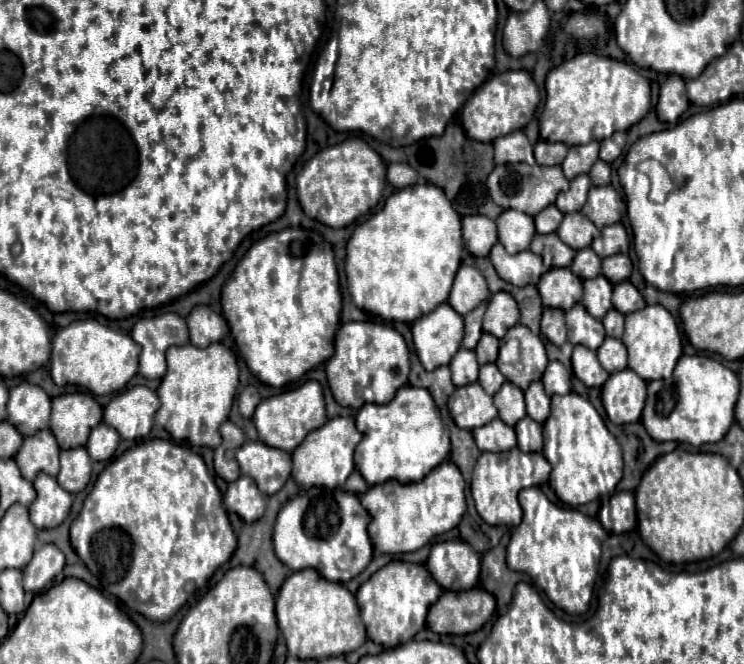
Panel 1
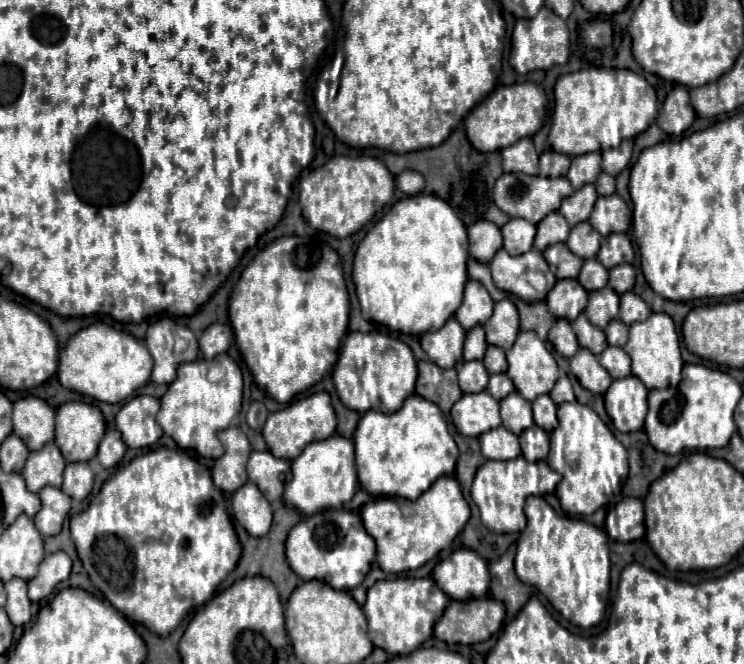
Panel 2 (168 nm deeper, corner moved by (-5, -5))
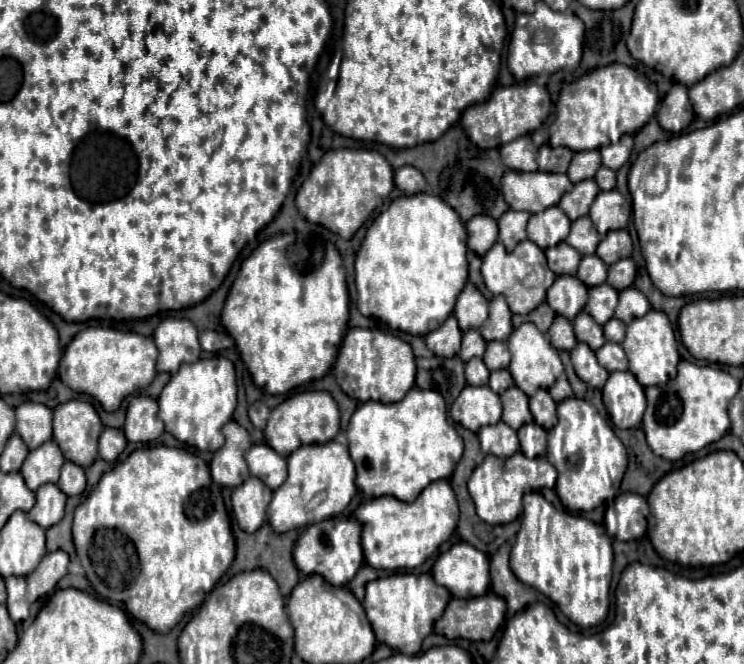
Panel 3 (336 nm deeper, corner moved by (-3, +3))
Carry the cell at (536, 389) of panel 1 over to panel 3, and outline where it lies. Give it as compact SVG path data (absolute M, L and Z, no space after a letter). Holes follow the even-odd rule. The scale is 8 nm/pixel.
M548 390L536 392L530 398L530 412L534 416L534 422L540 424L546 430L550 430L558 422L558 418L556 418L556 402L548 394Z

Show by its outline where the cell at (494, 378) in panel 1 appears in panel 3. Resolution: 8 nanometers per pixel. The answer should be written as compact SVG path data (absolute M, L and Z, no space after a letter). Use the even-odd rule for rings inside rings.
M498 370L498 372L490 372L490 382L488 386L496 392L496 394L502 394L506 388L510 388L514 384L512 376L508 370Z

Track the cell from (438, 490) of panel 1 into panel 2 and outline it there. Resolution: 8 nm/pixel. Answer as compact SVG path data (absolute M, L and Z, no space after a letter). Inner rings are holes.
M442 476L416 502L404 498L370 500L364 504L360 518L364 520L368 534L376 540L376 564L388 574L398 574L424 566L448 548L468 522L470 508L456 484L456 478Z

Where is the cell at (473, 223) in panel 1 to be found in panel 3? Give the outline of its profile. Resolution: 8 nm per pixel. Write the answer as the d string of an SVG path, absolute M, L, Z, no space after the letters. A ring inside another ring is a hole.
M474 216L466 222L468 230L468 248L478 256L484 256L492 244L498 240L498 224L490 216Z

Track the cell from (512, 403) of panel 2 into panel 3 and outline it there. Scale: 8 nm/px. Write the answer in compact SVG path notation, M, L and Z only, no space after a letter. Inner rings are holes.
M510 386L502 396L502 420L506 424L510 424L510 428L518 430L522 424L528 424L532 422L532 414L528 410L528 396L516 388L516 386Z

